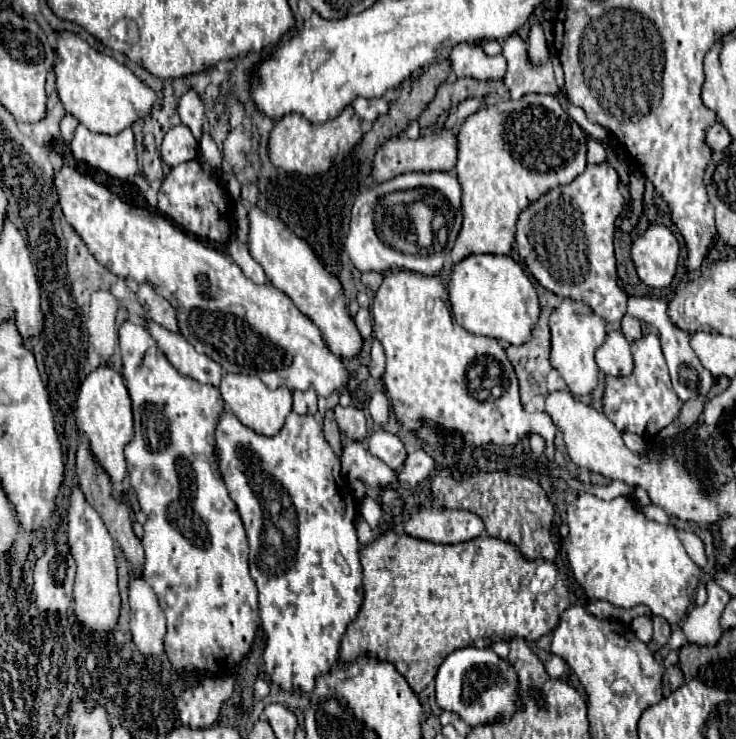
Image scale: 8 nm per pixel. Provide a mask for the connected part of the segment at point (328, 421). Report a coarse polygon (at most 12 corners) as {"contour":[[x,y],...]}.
{"contour":[[332,412],[324,416],[324,436],[340,458],[342,442]]}

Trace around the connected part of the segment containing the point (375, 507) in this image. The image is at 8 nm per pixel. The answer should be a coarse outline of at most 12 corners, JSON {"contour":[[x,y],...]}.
{"contour":[[366,496],[360,504],[360,516],[378,532],[382,506],[376,498]]}

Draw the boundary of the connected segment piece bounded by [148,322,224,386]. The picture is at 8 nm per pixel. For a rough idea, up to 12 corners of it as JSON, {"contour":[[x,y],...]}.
{"contour":[[154,322],[148,332],[182,376],[220,384],[220,364],[198,354],[178,332]]}

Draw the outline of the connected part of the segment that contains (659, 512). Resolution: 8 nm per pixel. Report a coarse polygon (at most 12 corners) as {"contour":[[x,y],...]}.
{"contour":[[644,506],[646,518],[660,524],[670,524],[668,514],[662,508]]}

